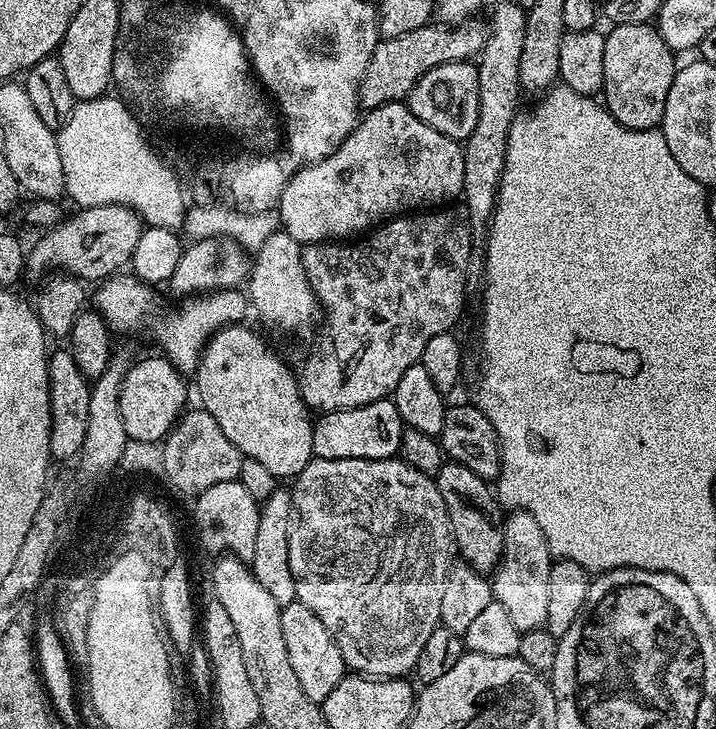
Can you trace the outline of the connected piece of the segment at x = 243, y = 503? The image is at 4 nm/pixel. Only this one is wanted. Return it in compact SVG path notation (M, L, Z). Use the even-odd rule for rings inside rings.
M238 478L230 482L218 482L218 486L202 490L193 504L196 505L192 508L192 524L206 551L227 554L245 562L251 561L254 542L258 539L260 504Z

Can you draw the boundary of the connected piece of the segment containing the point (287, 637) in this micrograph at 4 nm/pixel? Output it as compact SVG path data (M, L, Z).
M299 602L283 605L280 609L280 621L282 622L282 639L286 642L286 654L290 656L290 666L294 669L298 683L302 685L302 691L306 693L306 698L317 702L324 701L330 694L330 690L334 690L334 686L338 686L338 682L346 674L346 665L335 638L328 633L326 626L322 626L318 614L314 614L314 610L310 610L305 604Z

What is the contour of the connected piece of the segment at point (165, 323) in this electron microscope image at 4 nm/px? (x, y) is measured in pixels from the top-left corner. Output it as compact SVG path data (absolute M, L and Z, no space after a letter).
M222 288L219 292L206 292L203 294L192 294L177 306L173 312L168 312L160 320L160 325L156 328L156 336L160 339L159 351L167 358L173 366L182 374L195 373L200 355L204 353L204 346L208 339L211 338L213 332L217 332L220 328L226 328L229 324L241 323L245 318L244 315L249 315L250 301L240 288Z

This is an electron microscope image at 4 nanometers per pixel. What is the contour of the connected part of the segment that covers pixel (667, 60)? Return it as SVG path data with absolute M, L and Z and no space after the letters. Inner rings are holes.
M618 24L607 29L606 78L602 103L622 126L634 130L659 129L664 122L666 94L676 77L677 57L651 24Z

